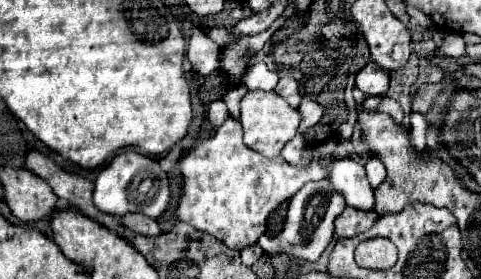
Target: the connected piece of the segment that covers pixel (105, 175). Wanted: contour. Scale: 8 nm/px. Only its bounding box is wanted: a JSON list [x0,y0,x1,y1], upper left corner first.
[94,151,170,219]

